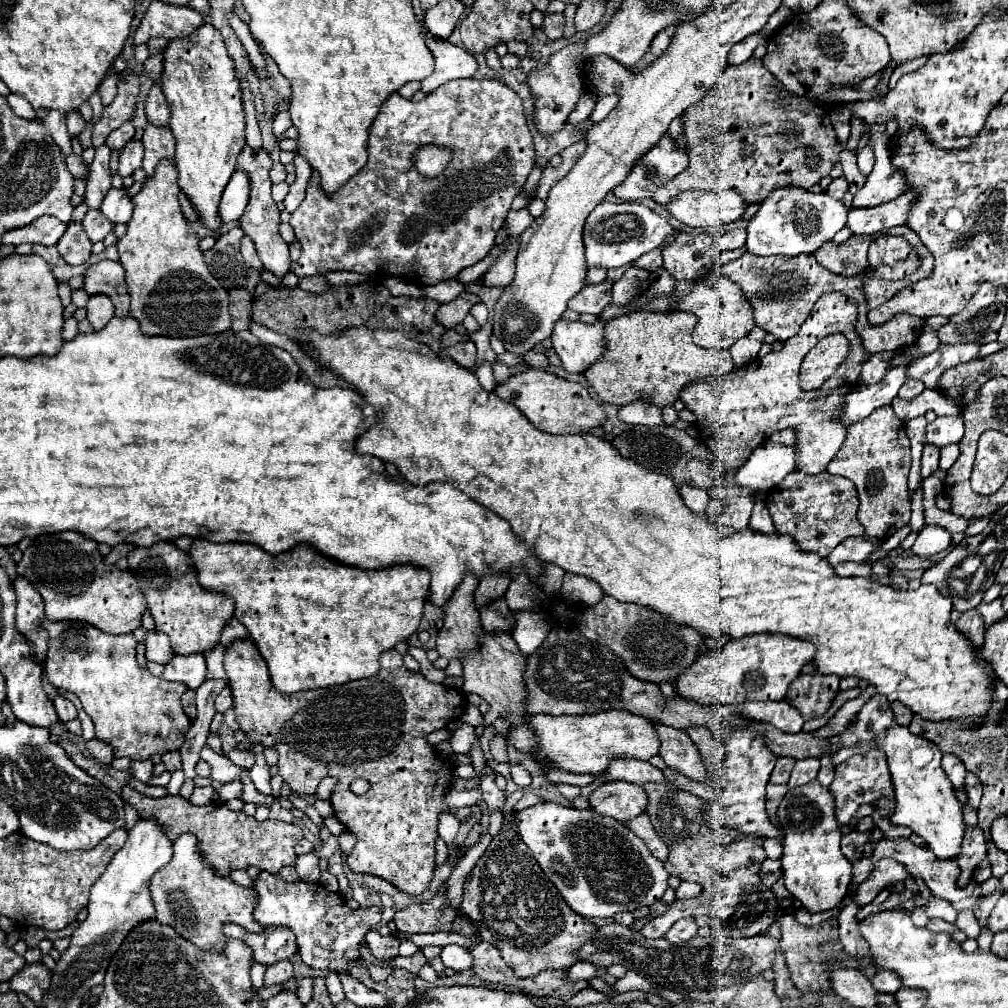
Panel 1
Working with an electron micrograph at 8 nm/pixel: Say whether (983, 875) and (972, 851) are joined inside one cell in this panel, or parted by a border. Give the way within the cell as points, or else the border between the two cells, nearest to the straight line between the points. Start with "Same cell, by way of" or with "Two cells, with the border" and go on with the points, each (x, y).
Two cells, with the border (973, 881), (973, 875), (979, 863), (983, 859), (988, 858)

